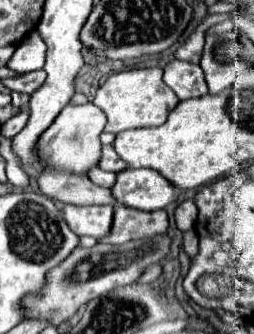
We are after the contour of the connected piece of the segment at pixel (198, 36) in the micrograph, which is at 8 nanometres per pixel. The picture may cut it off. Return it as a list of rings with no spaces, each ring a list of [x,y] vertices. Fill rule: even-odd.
[[[204,19],[192,33],[190,37],[176,49],[176,59],[182,59],[182,61],[190,61],[190,63],[200,63],[200,55],[202,55],[202,47],[204,47],[204,35],[206,31],[220,23],[222,19]]]

